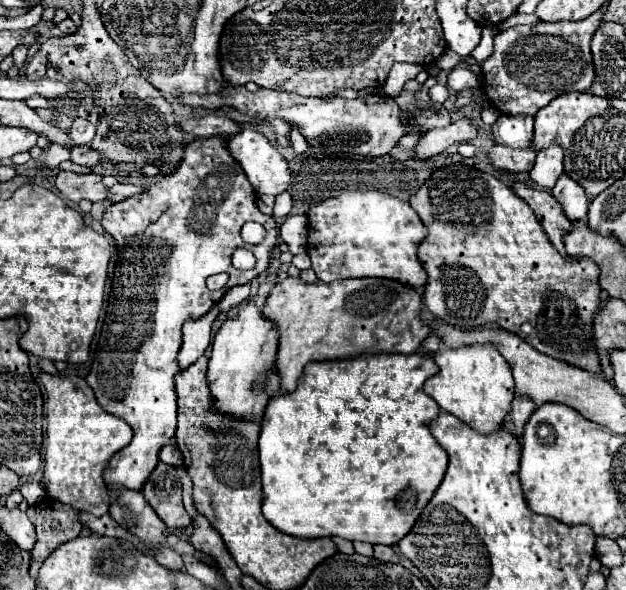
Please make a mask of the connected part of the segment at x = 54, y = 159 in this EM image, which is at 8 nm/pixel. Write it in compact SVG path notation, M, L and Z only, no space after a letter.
M50 144L50 146L48 146L48 150L44 152L42 164L44 164L44 168L54 170L54 168L58 168L58 164L60 164L60 162L64 162L64 160L68 160L68 158L70 158L70 156L68 156L68 152L64 152L64 148L62 148L60 144Z

